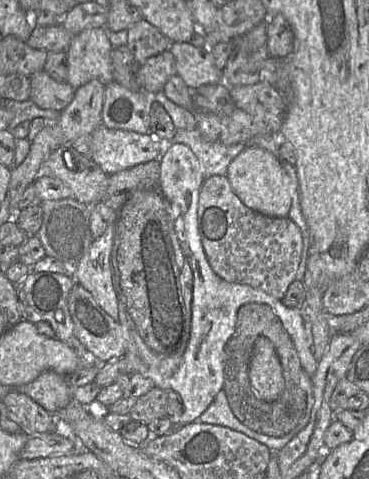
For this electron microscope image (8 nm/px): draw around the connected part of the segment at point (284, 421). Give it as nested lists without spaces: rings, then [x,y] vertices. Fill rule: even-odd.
[[[252,302],[238,308],[235,331],[224,345],[224,388],[218,392],[210,406],[195,422],[203,424],[213,417],[220,408],[222,395],[226,395],[234,416],[254,432],[274,437],[294,433],[292,436],[294,437],[306,425],[313,403],[312,377],[303,370],[290,335],[268,305]],[[260,337],[265,337],[272,342],[282,366],[284,389],[279,398],[272,402],[260,400],[249,380],[251,353],[255,342]]]

